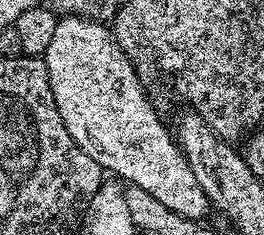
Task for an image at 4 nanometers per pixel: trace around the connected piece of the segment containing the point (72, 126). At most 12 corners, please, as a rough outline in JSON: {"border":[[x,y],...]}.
{"border":[[65,16],[43,55],[71,140],[204,219],[207,192],[108,25]]}

